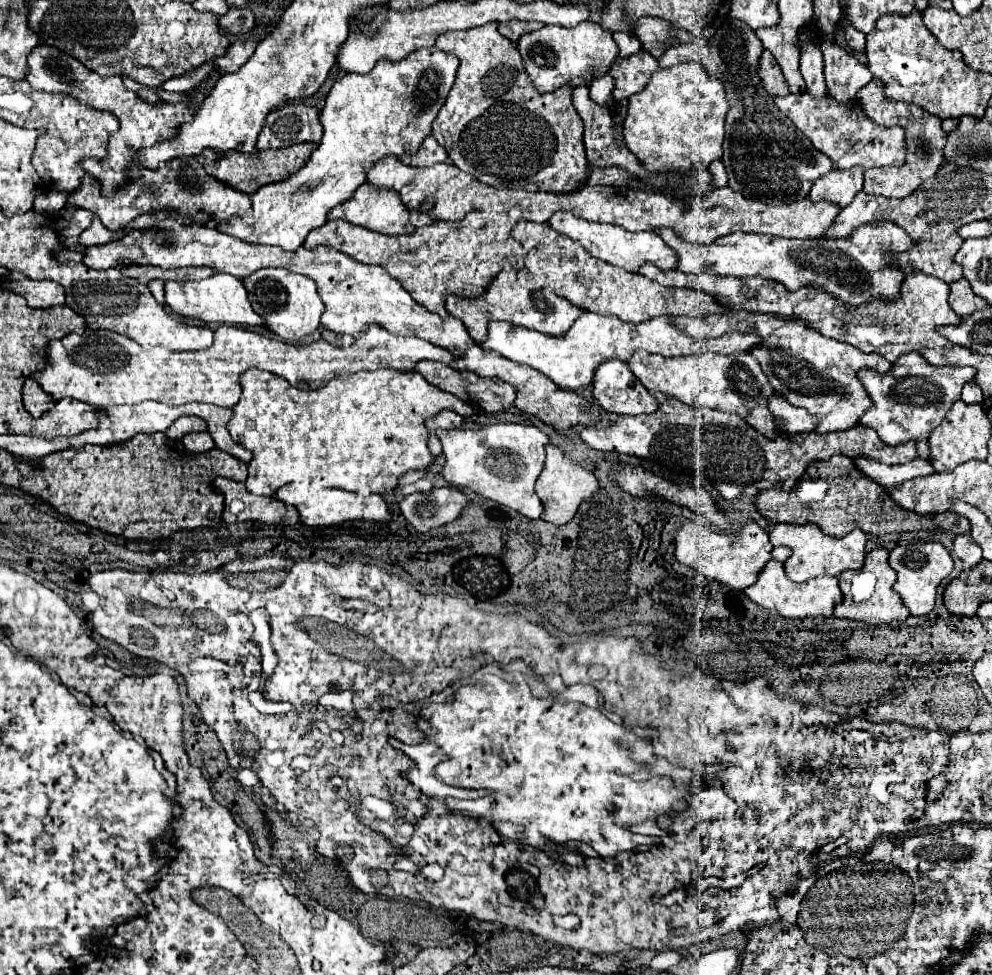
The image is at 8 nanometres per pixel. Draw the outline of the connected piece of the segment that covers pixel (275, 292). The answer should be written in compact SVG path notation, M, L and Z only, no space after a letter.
M262 268L252 272L242 282L254 312L258 312L264 318L266 326L284 340L300 340L320 326L324 304L320 300L318 286L312 278L290 272L286 268Z

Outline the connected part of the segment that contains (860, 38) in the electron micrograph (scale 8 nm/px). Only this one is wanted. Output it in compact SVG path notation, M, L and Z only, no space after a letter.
M842 22L842 32L846 36L846 42L848 46L854 50L854 52L862 52L864 50L864 42L866 42L866 34L862 34L860 30L856 30L850 22Z

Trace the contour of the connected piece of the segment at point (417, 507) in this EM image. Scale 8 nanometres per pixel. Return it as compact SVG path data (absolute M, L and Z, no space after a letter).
M434 488L426 494L410 494L398 506L416 532L428 532L430 528L454 522L466 502L466 496L456 488Z

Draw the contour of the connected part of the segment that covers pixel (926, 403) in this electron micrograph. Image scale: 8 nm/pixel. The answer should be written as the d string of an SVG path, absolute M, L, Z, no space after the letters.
M916 352L900 356L886 374L860 370L860 382L866 386L868 398L872 398L872 406L868 408L868 414L860 418L860 424L874 428L880 440L890 446L914 440L918 456L928 458L928 436L936 426L940 426L950 406L960 398L962 384L972 380L974 374L976 370L970 366L932 366Z

